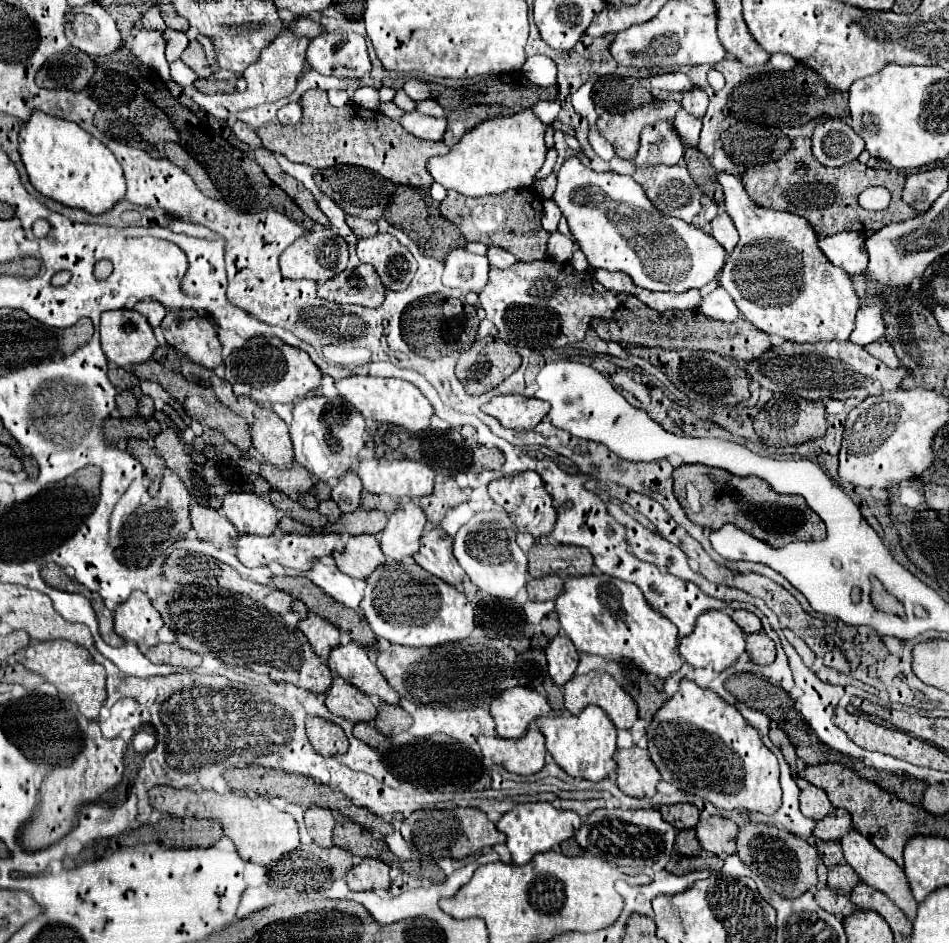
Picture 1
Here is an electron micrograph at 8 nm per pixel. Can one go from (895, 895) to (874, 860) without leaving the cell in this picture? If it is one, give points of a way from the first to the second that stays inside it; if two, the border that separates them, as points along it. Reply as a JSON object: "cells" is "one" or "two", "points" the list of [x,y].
{"cells":"one","points":[[890,875]]}

